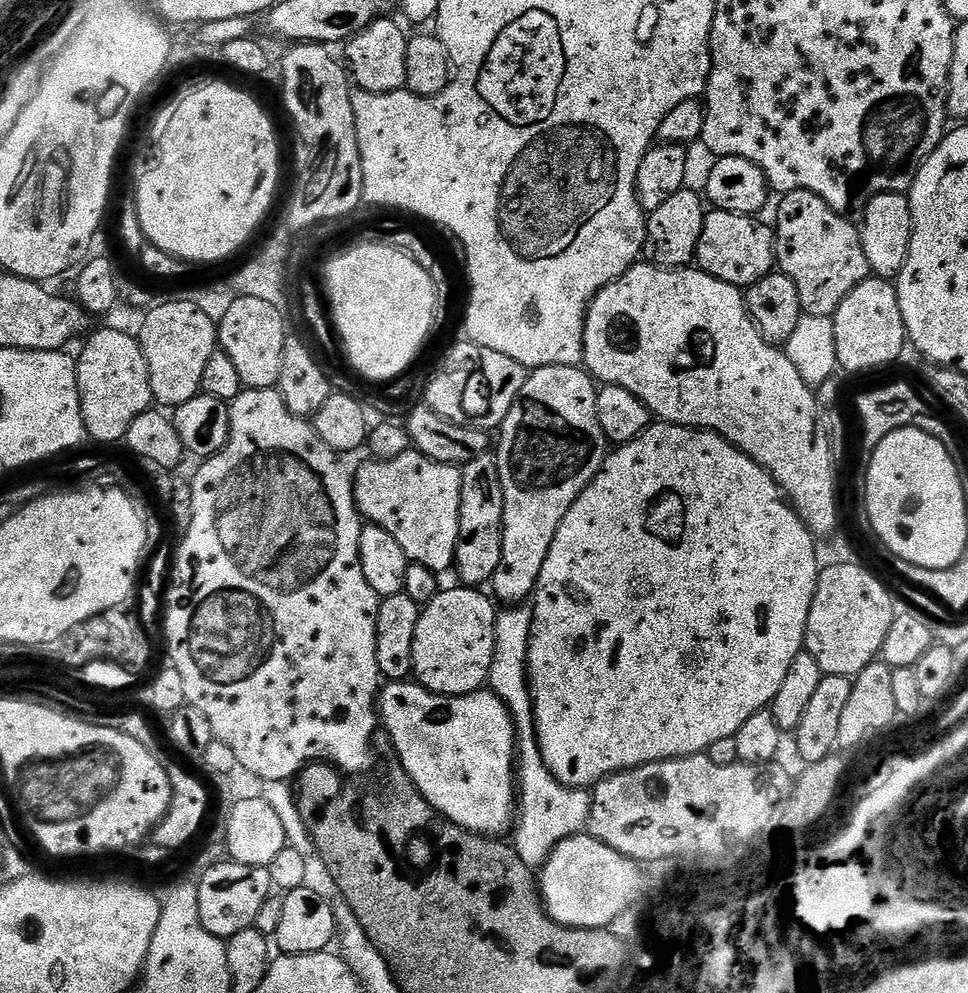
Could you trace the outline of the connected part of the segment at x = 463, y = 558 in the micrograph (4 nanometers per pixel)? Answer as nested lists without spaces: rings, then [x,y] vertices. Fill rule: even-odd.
[[[485,454],[463,465],[460,474],[460,521],[458,522],[458,542],[454,572],[460,575],[459,583],[464,586],[484,586],[498,570],[502,556],[502,486],[498,478],[495,455]]]

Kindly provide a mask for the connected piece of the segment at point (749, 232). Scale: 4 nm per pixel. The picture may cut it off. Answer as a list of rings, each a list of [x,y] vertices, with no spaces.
[[[712,210],[704,217],[702,238],[698,238],[695,263],[700,271],[747,290],[766,278],[777,267],[776,234],[756,216]]]

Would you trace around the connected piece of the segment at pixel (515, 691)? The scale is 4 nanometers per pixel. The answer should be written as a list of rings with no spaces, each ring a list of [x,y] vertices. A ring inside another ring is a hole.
[[[508,606],[496,614],[494,634],[494,658],[490,662],[487,687],[508,708],[508,715],[516,725],[518,759],[518,819],[514,824],[514,847],[518,858],[526,866],[536,870],[544,865],[550,853],[563,840],[585,831],[590,806],[591,791],[567,788],[550,774],[546,762],[536,745],[536,721],[532,719],[532,696],[528,691],[528,638],[532,633],[532,609],[528,606]]]

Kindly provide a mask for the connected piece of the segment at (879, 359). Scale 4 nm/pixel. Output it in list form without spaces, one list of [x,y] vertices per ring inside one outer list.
[[[869,278],[863,280],[858,286],[854,286],[854,290],[850,290],[850,294],[846,294],[846,298],[842,302],[842,306],[838,306],[836,315],[832,317],[834,322],[834,343],[838,345],[838,362],[840,368],[845,372],[872,372],[875,368],[880,368],[883,364],[892,364],[904,352],[904,344],[906,348],[906,341],[908,340],[908,332],[904,328],[904,319],[902,318],[902,306],[898,306],[898,294],[896,293],[896,286],[893,281],[881,280],[879,278]]]

